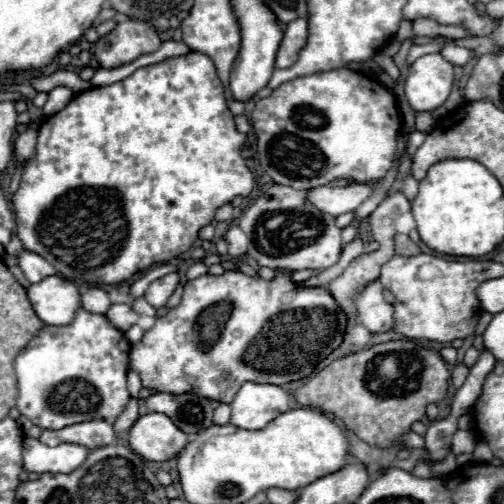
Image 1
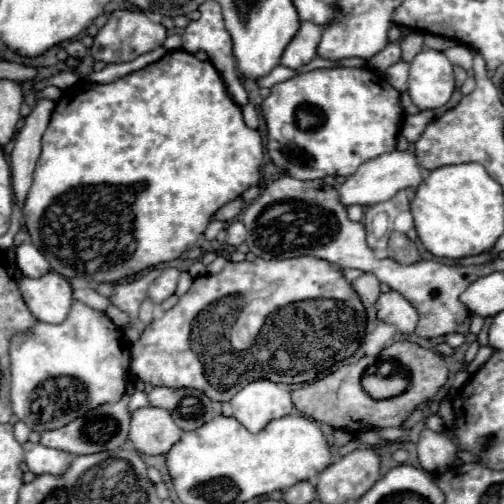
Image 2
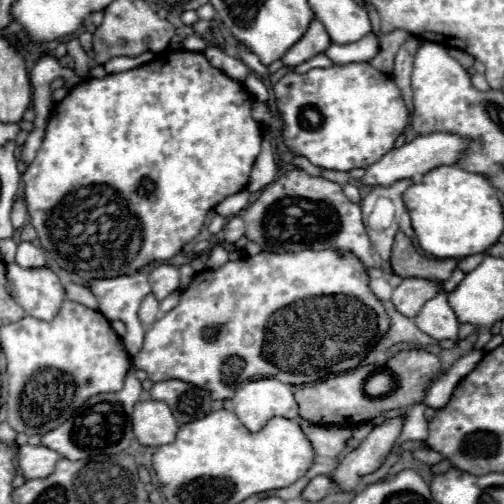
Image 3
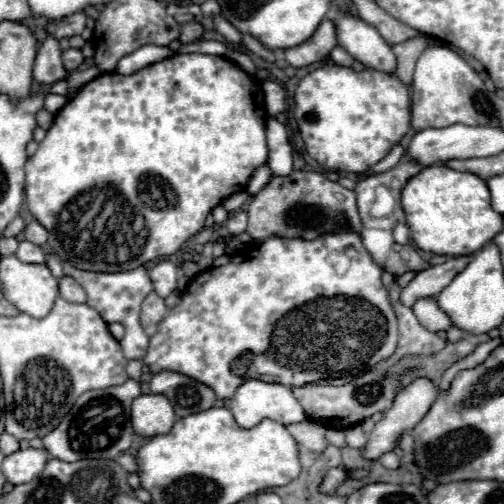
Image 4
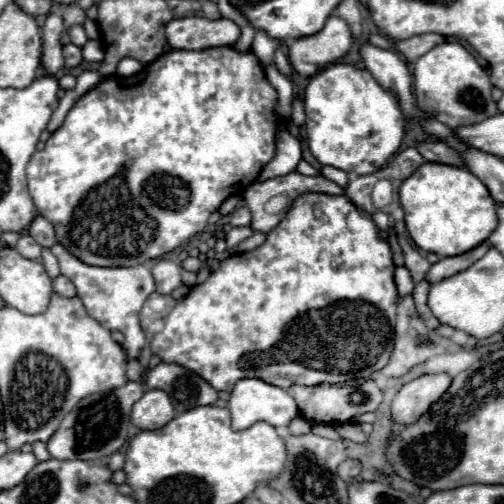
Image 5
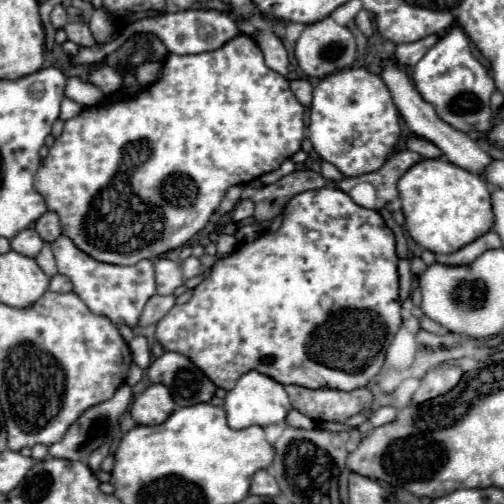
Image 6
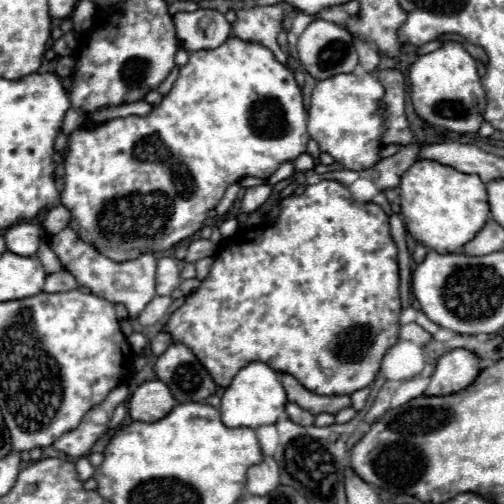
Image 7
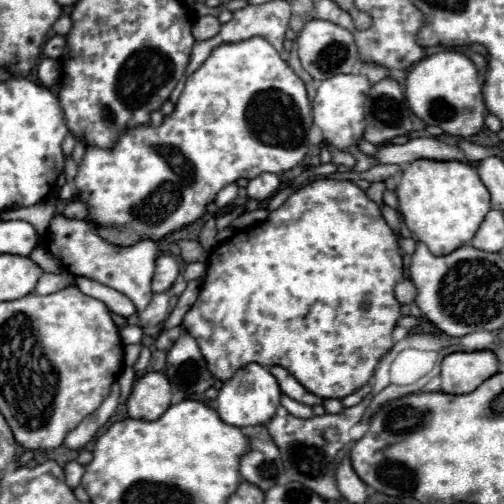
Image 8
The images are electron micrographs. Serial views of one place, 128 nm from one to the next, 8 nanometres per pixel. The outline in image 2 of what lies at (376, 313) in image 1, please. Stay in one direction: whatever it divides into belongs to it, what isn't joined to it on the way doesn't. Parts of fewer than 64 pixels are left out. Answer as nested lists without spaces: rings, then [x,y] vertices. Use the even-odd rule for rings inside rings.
[[[396,290],[380,294],[378,302],[378,318],[386,324],[396,324],[400,332],[408,334],[418,324],[418,310]]]

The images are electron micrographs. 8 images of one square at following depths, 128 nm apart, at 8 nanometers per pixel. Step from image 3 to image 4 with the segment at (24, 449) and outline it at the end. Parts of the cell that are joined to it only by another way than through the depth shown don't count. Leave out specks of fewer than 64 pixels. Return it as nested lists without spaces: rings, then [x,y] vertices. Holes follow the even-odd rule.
[[[26,448],[6,456],[2,462],[2,472],[6,476],[6,482],[16,486],[16,484],[30,482],[34,476],[38,476],[44,470],[46,462],[48,462],[46,450]]]

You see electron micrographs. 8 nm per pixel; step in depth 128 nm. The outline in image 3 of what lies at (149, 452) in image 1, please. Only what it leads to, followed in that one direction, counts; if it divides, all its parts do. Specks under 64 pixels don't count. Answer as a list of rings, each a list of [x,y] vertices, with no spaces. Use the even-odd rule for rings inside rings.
[[[146,400],[134,406],[132,414],[134,436],[144,446],[162,446],[176,438],[178,422],[172,416],[168,404],[160,400]]]

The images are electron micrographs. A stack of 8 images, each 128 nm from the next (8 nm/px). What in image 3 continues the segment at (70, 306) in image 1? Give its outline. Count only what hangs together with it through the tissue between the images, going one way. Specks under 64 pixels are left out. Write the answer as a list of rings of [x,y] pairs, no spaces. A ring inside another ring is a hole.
[[[12,262],[6,264],[6,282],[14,302],[40,320],[52,320],[66,298],[60,278],[50,268],[22,268]]]

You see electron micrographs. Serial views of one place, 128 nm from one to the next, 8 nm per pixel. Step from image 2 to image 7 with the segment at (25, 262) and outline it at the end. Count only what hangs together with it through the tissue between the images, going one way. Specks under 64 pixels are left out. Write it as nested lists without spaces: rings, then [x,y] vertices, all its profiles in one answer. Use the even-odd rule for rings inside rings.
[[[20,222],[4,232],[6,248],[18,256],[34,256],[40,246],[40,226],[34,222]]]

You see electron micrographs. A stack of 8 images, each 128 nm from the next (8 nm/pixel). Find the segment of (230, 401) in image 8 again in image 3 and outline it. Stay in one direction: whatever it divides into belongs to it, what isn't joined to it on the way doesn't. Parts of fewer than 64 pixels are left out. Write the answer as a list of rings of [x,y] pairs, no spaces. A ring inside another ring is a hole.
[[[276,378],[250,380],[242,384],[232,402],[236,416],[250,432],[258,432],[274,416],[290,420],[298,418],[298,404],[290,386]]]

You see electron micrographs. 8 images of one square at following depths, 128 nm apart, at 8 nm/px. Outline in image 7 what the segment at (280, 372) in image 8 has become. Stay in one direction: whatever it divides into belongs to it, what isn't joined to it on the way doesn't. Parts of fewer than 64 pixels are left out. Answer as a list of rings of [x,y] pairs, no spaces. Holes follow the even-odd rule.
[[[280,374],[280,382],[288,394],[288,400],[312,412],[314,416],[320,412],[336,414],[340,408],[350,406],[350,396],[318,396],[306,390],[292,374]]]

